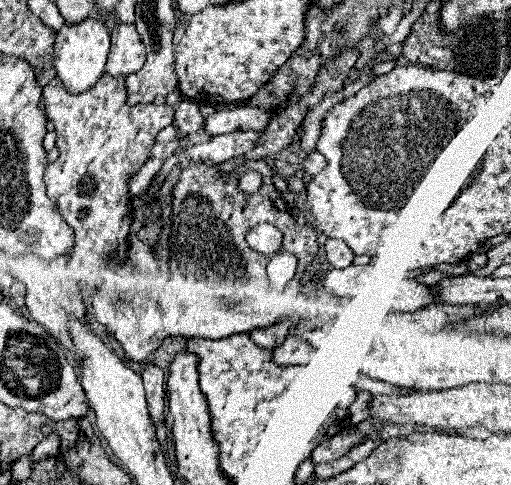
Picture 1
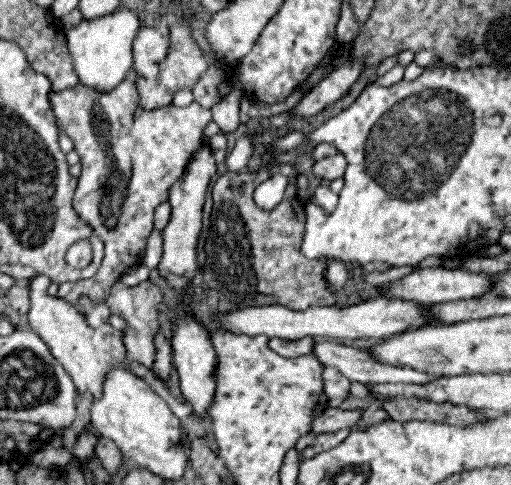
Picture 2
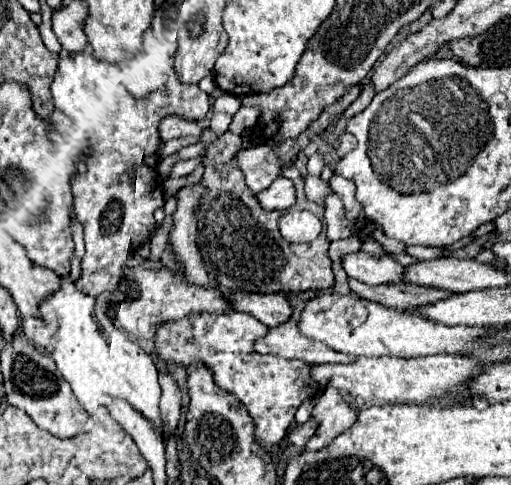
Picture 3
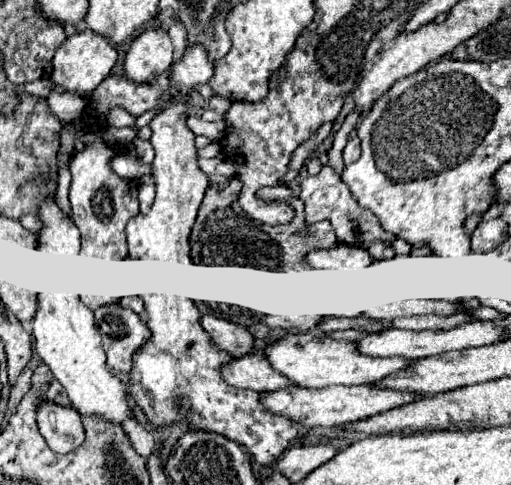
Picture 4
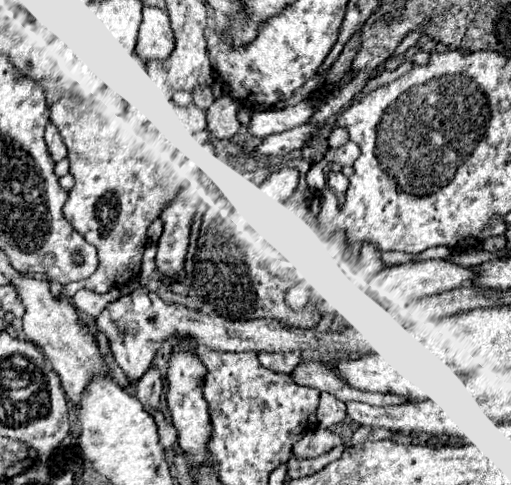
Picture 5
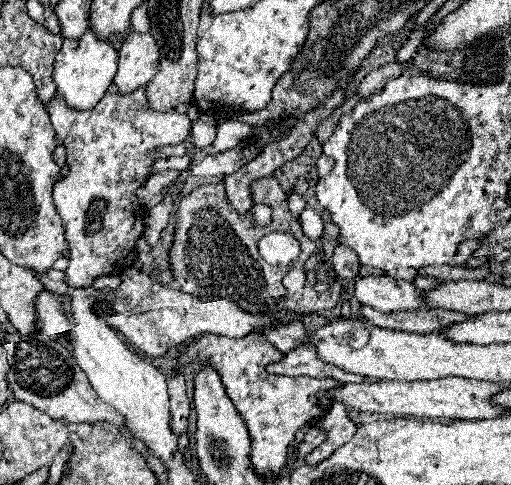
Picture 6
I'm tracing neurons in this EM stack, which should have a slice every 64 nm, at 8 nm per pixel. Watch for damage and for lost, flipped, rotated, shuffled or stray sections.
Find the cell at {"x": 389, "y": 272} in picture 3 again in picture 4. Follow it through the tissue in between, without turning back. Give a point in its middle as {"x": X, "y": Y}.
{"x": 341, "y": 260}

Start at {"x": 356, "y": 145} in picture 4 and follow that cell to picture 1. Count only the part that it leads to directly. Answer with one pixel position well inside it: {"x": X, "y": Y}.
{"x": 313, "y": 165}

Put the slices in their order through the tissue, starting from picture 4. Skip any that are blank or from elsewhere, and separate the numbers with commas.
4, 3, 6, 1, 5, 2

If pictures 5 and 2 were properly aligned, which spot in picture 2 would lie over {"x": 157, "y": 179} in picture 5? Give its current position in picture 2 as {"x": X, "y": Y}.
{"x": 164, "y": 156}

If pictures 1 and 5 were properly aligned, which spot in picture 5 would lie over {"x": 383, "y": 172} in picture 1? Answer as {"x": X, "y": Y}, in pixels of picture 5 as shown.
{"x": 414, "y": 158}

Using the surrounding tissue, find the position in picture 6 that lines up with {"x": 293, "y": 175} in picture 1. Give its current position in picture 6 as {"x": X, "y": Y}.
{"x": 303, "y": 181}

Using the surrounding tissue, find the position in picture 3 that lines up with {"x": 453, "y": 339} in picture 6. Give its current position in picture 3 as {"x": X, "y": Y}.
{"x": 451, "y": 317}

